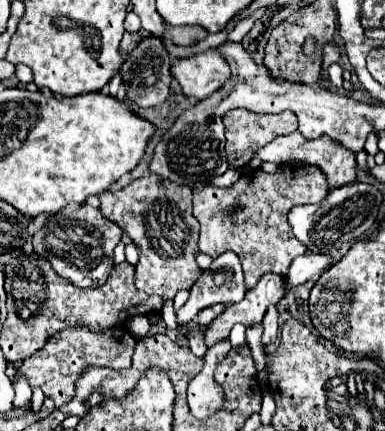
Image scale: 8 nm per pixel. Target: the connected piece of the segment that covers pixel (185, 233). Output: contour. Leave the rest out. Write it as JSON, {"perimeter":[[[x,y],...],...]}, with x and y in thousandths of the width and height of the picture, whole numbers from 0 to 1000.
{"perimeter":[[[395,401],[332,425],[312,443],[265,448],[260,494],[312,522],[358,573],[364,606],[353,610],[353,666],[364,675],[405,680],[431,698],[468,671],[494,671],[525,638],[509,610],[519,527],[499,499],[499,439],[488,429],[462,429]]]}

